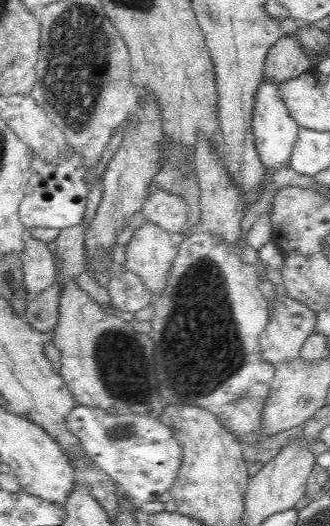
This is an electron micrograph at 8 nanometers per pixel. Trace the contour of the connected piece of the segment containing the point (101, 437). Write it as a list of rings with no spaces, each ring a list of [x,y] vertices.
[[[75,404],[65,427],[92,459],[131,500],[136,509],[170,491],[181,467],[181,447],[174,432],[155,417],[137,413],[110,415],[97,406]]]

